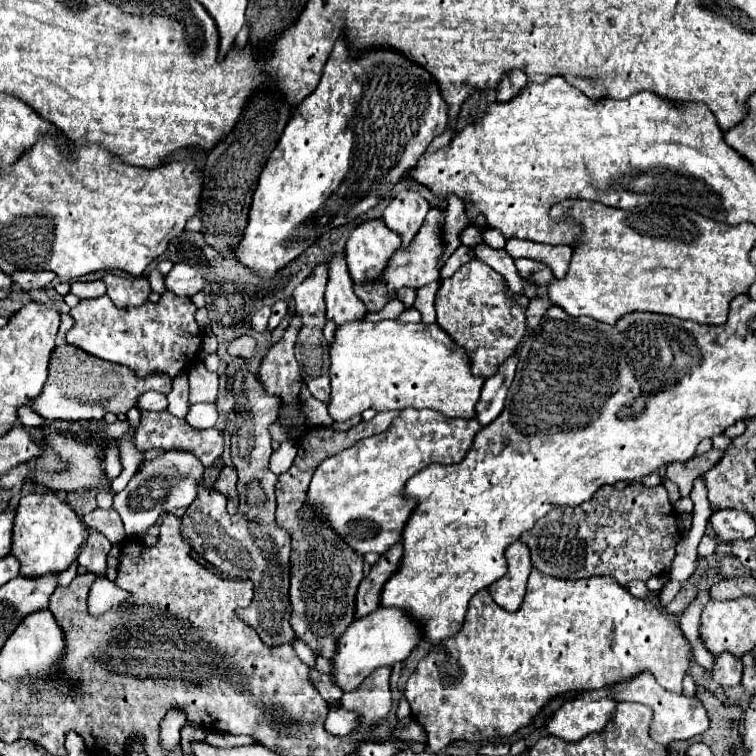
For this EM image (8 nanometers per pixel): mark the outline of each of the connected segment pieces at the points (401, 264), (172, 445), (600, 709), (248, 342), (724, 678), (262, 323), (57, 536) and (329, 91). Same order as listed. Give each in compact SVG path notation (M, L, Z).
M431 208L427 212L427 218L417 234L417 238L413 240L413 246L409 246L409 250L395 250L393 258L389 260L389 266L383 270L381 278L369 282L369 284L355 284L355 290L357 290L357 296L369 304L371 312L375 310L381 310L381 306L385 306L391 298L395 298L397 290L403 288L403 286L411 286L411 288L421 288L433 280L439 278L439 268L437 268L437 262L439 258L443 256L445 252L445 244L443 244L443 232L441 232L441 222L443 222L443 212L437 210L437 208Z
M141 412L141 422L135 430L135 444L141 452L151 448L163 448L163 450L189 450L193 452L203 466L211 466L221 454L223 454L223 434L215 428L207 430L195 430L185 420L169 414L169 412Z
M609 688L581 692L581 696L565 702L553 714L553 718L547 722L547 730L563 740L581 740L591 732L603 732L613 720L615 708L617 700Z
M239 336L229 344L229 354L239 354L245 358L253 356L253 350L255 350L255 340L251 336Z
M721 654L721 658L715 658L711 678L721 686L739 686L741 674L743 674L743 664L739 658L733 658L733 654Z
M263 306L261 310L257 310L257 312L253 314L253 318L251 318L251 328L257 330L257 332L263 332L263 330L267 328L267 320L269 320L269 316L271 316L271 308Z
M53 492L45 494L29 494L19 500L15 522L13 522L13 536L11 536L11 550L9 554L19 560L21 576L25 578L37 578L49 572L63 572L69 568L69 564L77 558L81 552L81 546L85 546L87 528L79 520L65 502L61 502L59 496Z
M339 38L323 66L319 86L291 116L259 176L249 206L249 222L241 242L233 250L237 262L259 274L263 280L273 278L325 232L355 220L359 214L365 214L379 204L407 170L415 166L431 140L445 132L445 126L447 104L429 72L421 66L413 66L413 62L393 50L369 50L351 58L347 44Z

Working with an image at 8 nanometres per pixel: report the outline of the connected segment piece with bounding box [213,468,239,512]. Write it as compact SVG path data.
M223 468L221 474L219 474L219 478L217 478L217 482L213 484L213 488L227 498L227 510L233 510L233 512L237 510L237 504L239 504L235 482L237 482L235 468Z

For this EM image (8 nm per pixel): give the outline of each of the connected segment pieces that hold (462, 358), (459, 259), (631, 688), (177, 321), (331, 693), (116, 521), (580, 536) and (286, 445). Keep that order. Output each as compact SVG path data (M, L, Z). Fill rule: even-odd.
M399 320L381 322L351 322L335 332L335 342L331 344L331 404L329 414L335 422L349 420L367 408L383 410L405 410L407 406L423 410L431 408L451 418L475 418L475 404L483 388L483 378L471 374L469 354L455 346L453 338L441 330L437 322L433 324L405 324Z
M459 246L459 248L449 256L449 260L445 262L445 266L443 266L443 270L441 270L441 282L447 280L447 278L451 278L463 264L467 264L467 262L473 260L473 258L475 258L473 248L469 248L469 246Z
M639 674L637 678L629 680L629 684L627 682L617 684L611 690L613 690L613 694L617 694L617 700L641 702L653 710L649 736L659 744L669 744L675 740L689 740L709 728L709 716L697 698L687 698L685 694L669 694L663 686L659 686L655 682L655 678L651 674Z
M165 292L159 302L147 302L145 306L129 310L117 310L109 296L81 300L69 310L73 326L67 332L67 342L101 360L129 366L137 372L137 376L149 376L155 370L165 370L171 378L175 378L181 370L195 364L197 350L203 340L195 322L195 310L197 306L189 298L171 292Z
M309 668L309 677L311 684L315 687L321 696L330 704L338 705L343 695L343 691L333 683L328 674L320 673L314 668Z
M95 508L93 512L83 516L83 522L85 522L87 528L93 528L93 530L101 532L113 546L117 546L125 538L121 518L117 518L117 512L113 508L111 510Z
M633 482L623 490L615 490L613 486L603 486L589 502L577 508L551 510L545 518L537 520L533 530L529 530L527 534L531 538L521 538L521 540L529 546L533 566L539 572L567 580L579 580L589 576L611 576L623 586L631 580L649 580L651 576L669 572L671 562L675 558L675 546L681 538L675 510L673 510L673 530L671 530L671 502L667 498L665 486L659 484L655 488L647 488L641 482Z
M293 440L283 442L283 444L279 446L279 450L275 450L275 452L271 454L269 470L273 470L275 474L283 474L283 472L287 472L287 470L291 468L293 460L295 460L295 454L297 454L297 450L295 450L295 442L293 442Z

